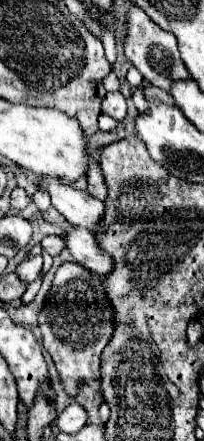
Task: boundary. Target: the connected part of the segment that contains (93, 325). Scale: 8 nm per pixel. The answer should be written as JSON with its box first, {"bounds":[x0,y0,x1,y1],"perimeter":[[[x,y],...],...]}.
{"bounds":[37,262,115,396],"perimeter":[[[77,262],[61,264],[55,272],[53,286],[37,320],[43,336],[43,346],[55,362],[67,396],[77,396],[79,386],[85,380],[99,378],[101,352],[111,342],[115,328],[115,310],[109,304],[101,276]]]}

